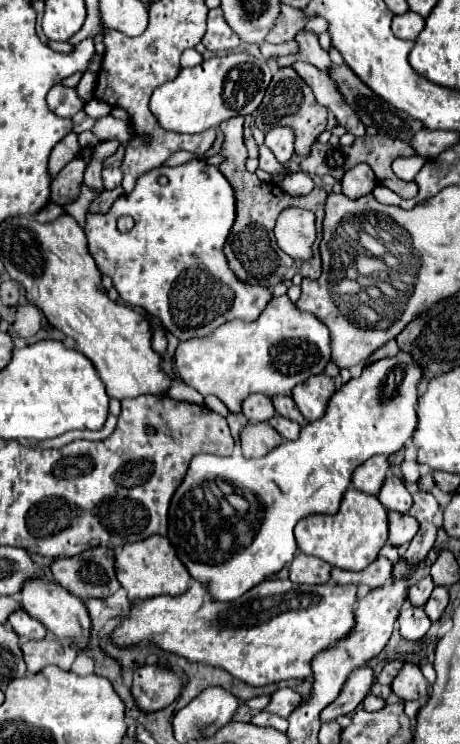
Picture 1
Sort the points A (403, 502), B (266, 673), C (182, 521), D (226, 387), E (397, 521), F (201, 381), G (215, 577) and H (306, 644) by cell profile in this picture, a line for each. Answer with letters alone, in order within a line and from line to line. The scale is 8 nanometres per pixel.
A
B H
C G
D F
E

